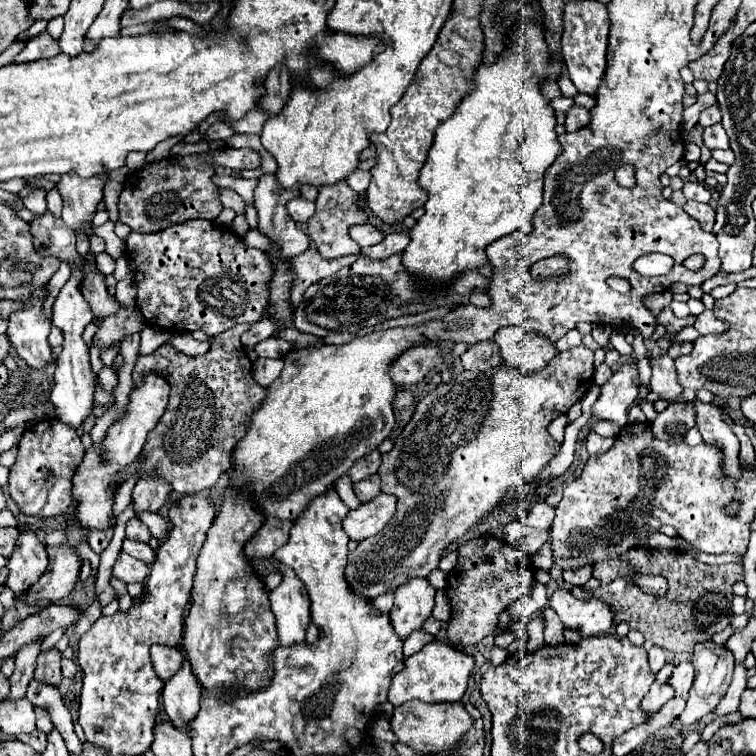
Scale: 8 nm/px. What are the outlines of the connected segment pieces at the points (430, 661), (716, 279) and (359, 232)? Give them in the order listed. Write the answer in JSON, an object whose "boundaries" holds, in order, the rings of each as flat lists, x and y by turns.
{"boundaries":[[[433,640,425,644,417,654,409,656,405,660,405,668,393,676,393,684,389,688,389,702,393,706,405,704,409,700,421,700,421,702,459,702,463,692,467,690,469,674,475,666,475,658,471,654,465,654,445,642]],[[719,270,713,278,709,278,705,284,701,284,703,292,711,292,715,286,721,286,721,284,729,284,729,282,741,282,741,280,747,280,747,278,753,278,753,274,747,272,741,272,741,274,727,274,723,270]],[[363,224,363,226,353,226,349,230,351,238,361,246,361,248,367,248,367,246,373,246,373,244,379,244,385,236,381,230,377,230,375,226,371,224]]]}

